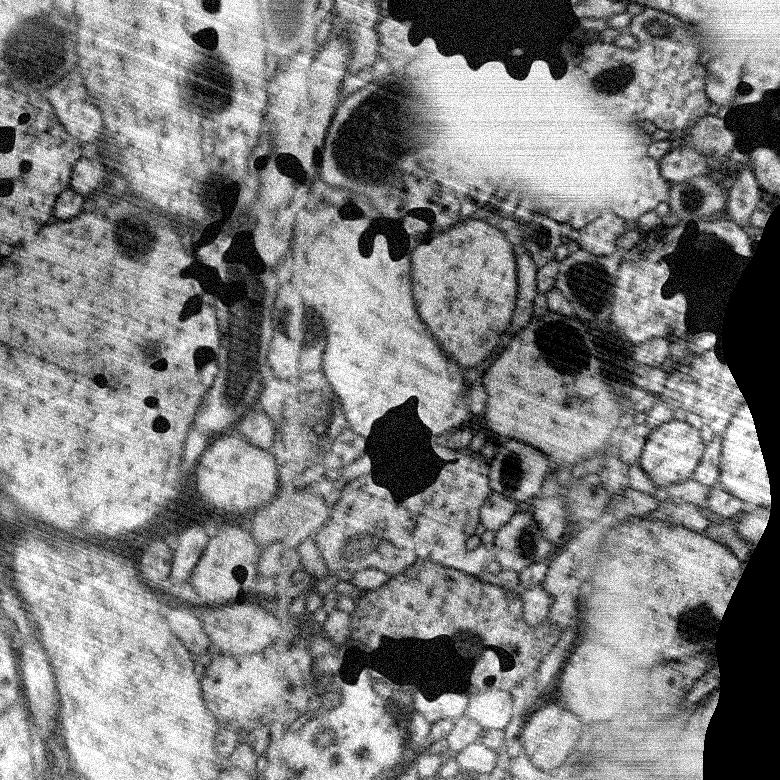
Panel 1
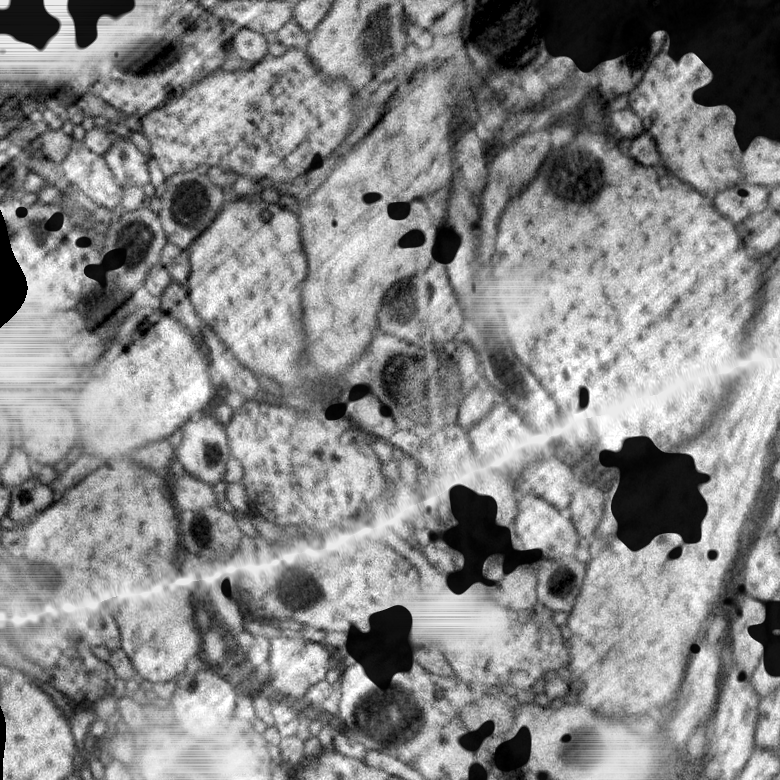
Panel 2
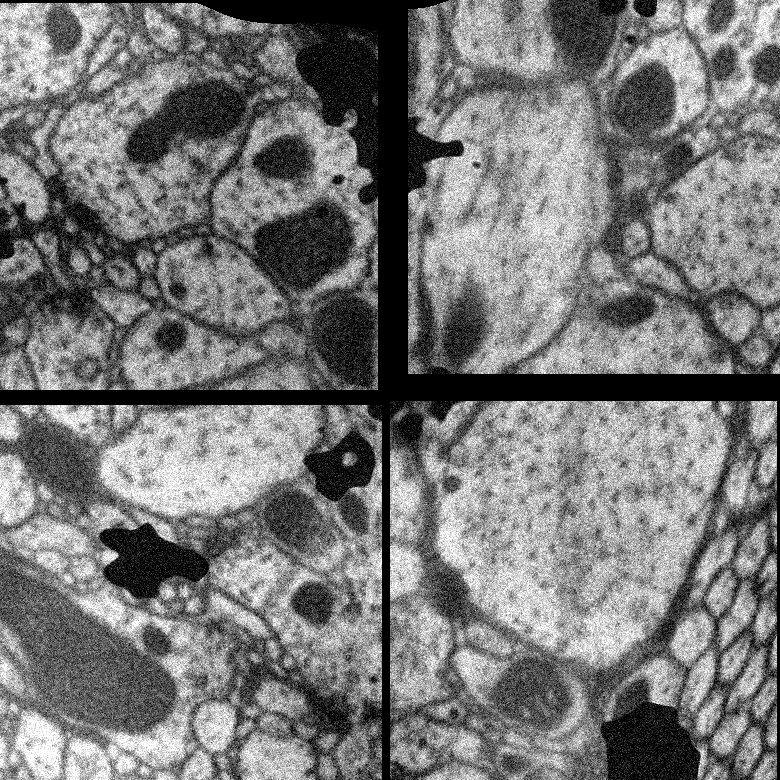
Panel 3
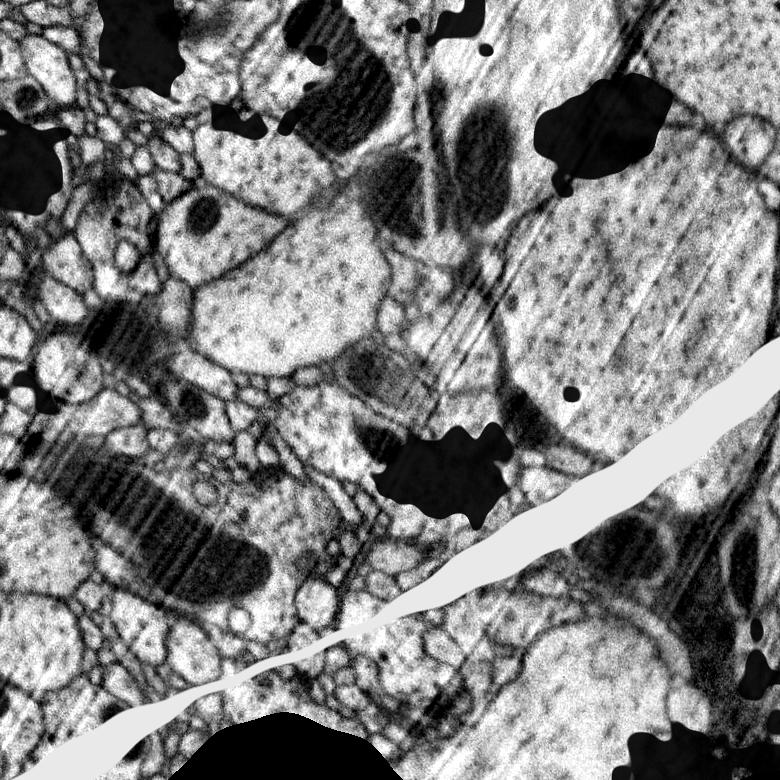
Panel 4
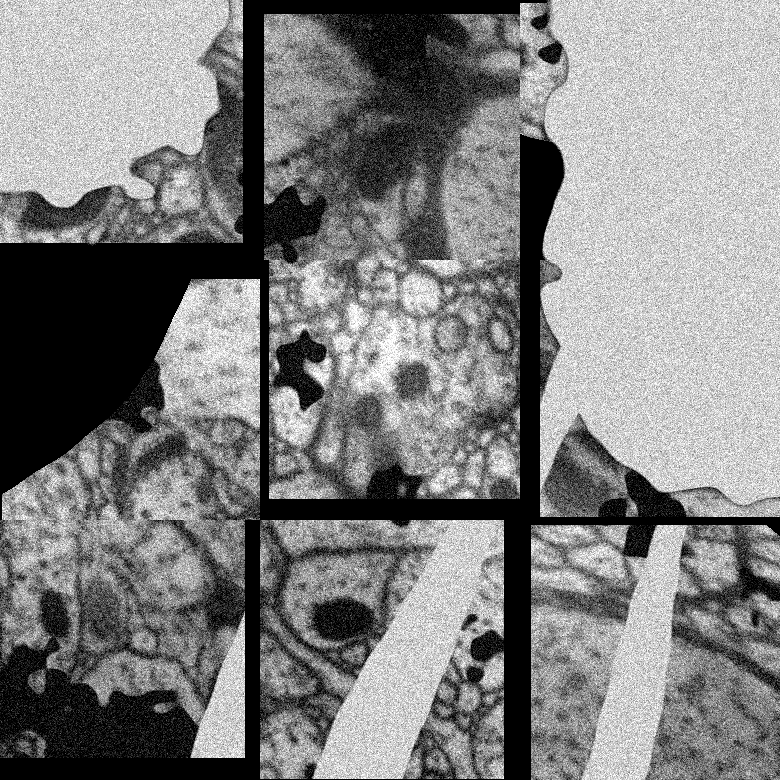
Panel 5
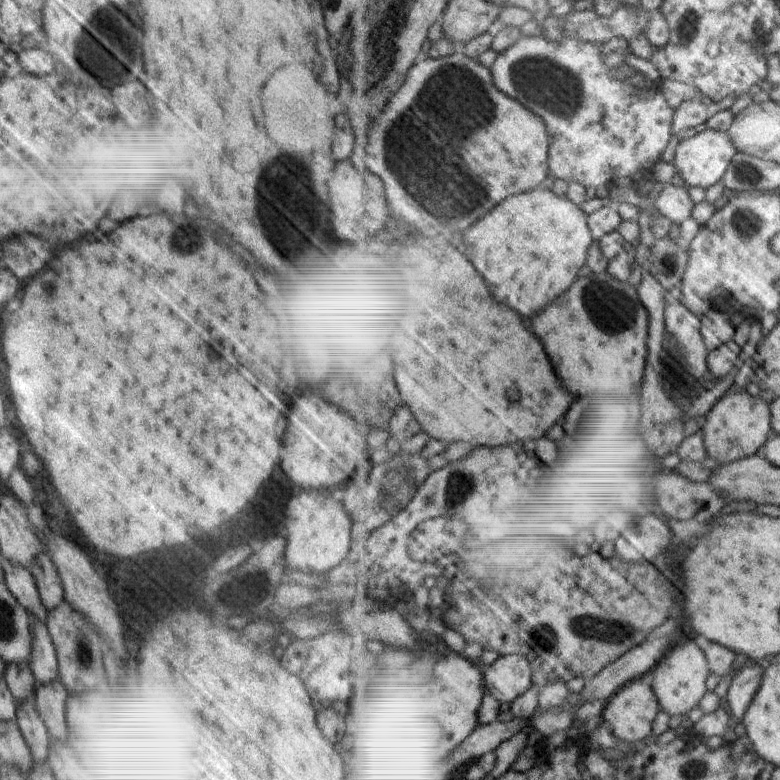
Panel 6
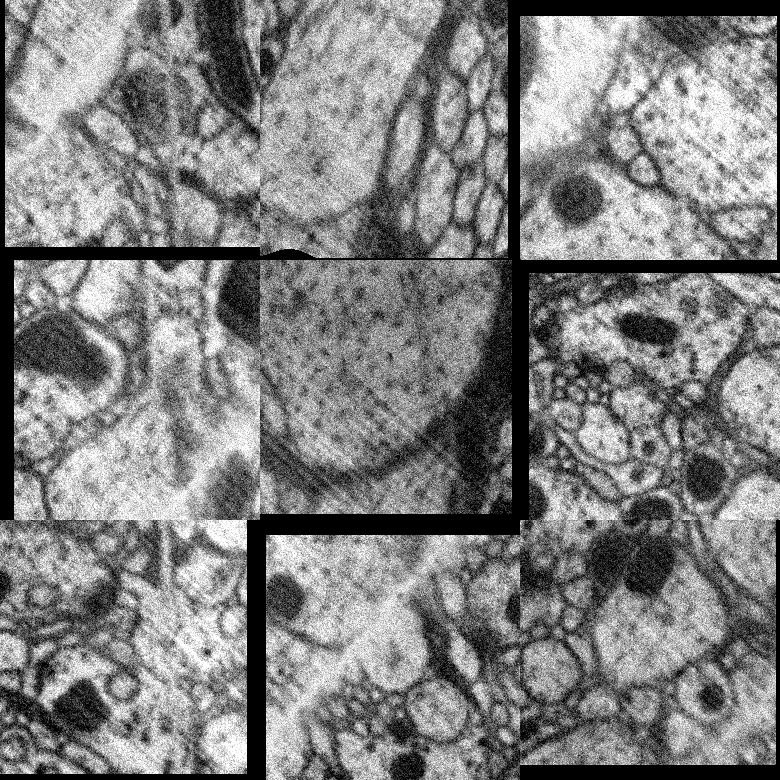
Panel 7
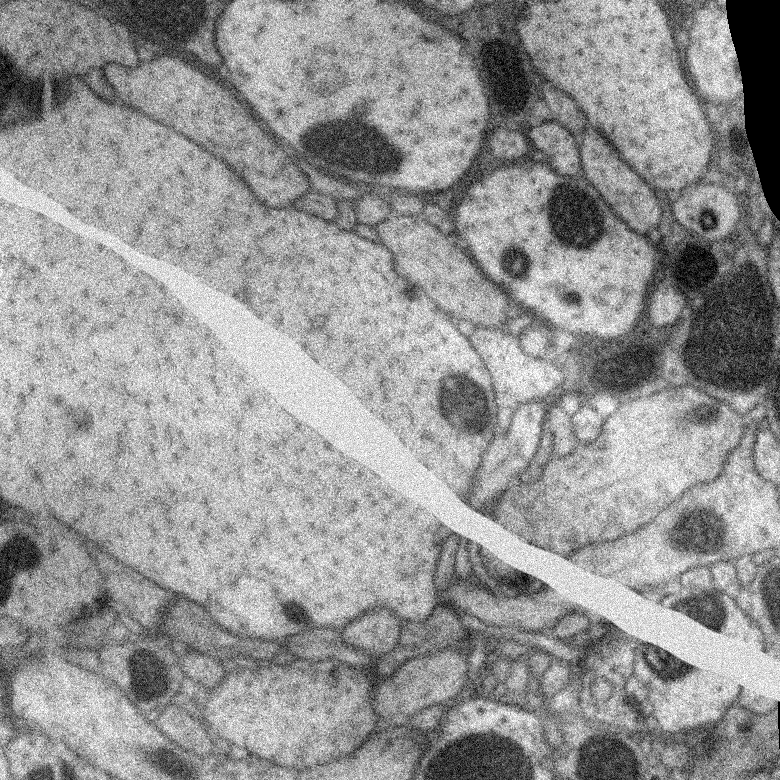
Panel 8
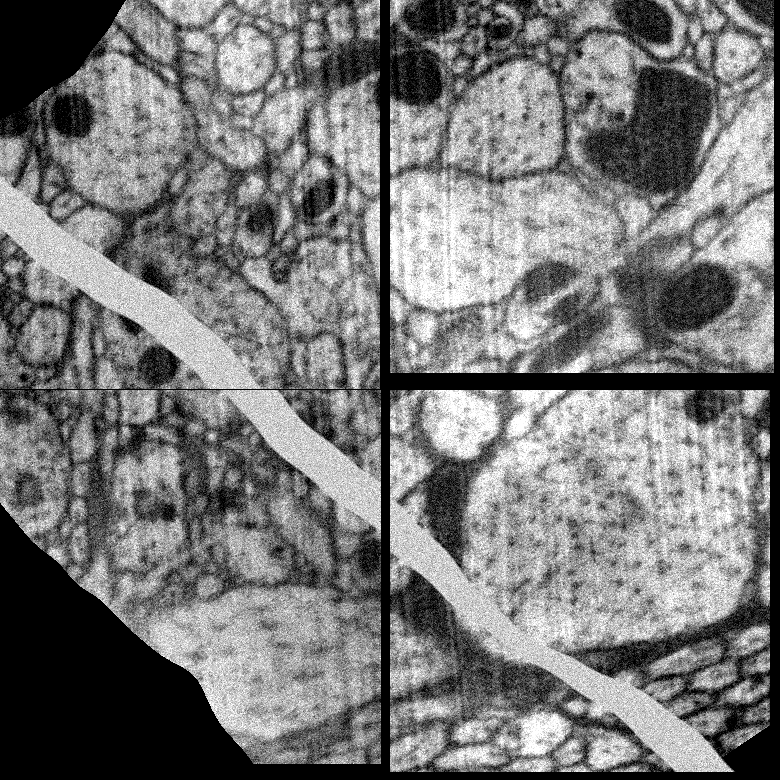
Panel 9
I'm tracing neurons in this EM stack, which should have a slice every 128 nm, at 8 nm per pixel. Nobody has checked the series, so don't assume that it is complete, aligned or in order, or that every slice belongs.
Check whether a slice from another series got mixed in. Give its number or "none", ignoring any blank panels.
8

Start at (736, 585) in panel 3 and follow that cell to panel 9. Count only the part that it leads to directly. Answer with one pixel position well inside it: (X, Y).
(538, 735)

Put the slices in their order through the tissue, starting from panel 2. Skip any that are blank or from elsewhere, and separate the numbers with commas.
2, 7, 1, 9, 6, 5, 4, 3

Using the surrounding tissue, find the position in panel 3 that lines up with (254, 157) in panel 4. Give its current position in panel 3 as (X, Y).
(213, 290)

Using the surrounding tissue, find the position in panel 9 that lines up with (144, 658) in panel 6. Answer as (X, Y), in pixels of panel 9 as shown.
(371, 688)

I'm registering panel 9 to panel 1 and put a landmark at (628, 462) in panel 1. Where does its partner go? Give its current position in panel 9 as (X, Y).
(258, 100)

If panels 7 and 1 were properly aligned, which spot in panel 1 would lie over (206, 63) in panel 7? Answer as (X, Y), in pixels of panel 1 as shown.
(256, 384)

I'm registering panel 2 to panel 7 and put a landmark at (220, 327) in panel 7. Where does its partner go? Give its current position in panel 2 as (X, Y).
(469, 55)

